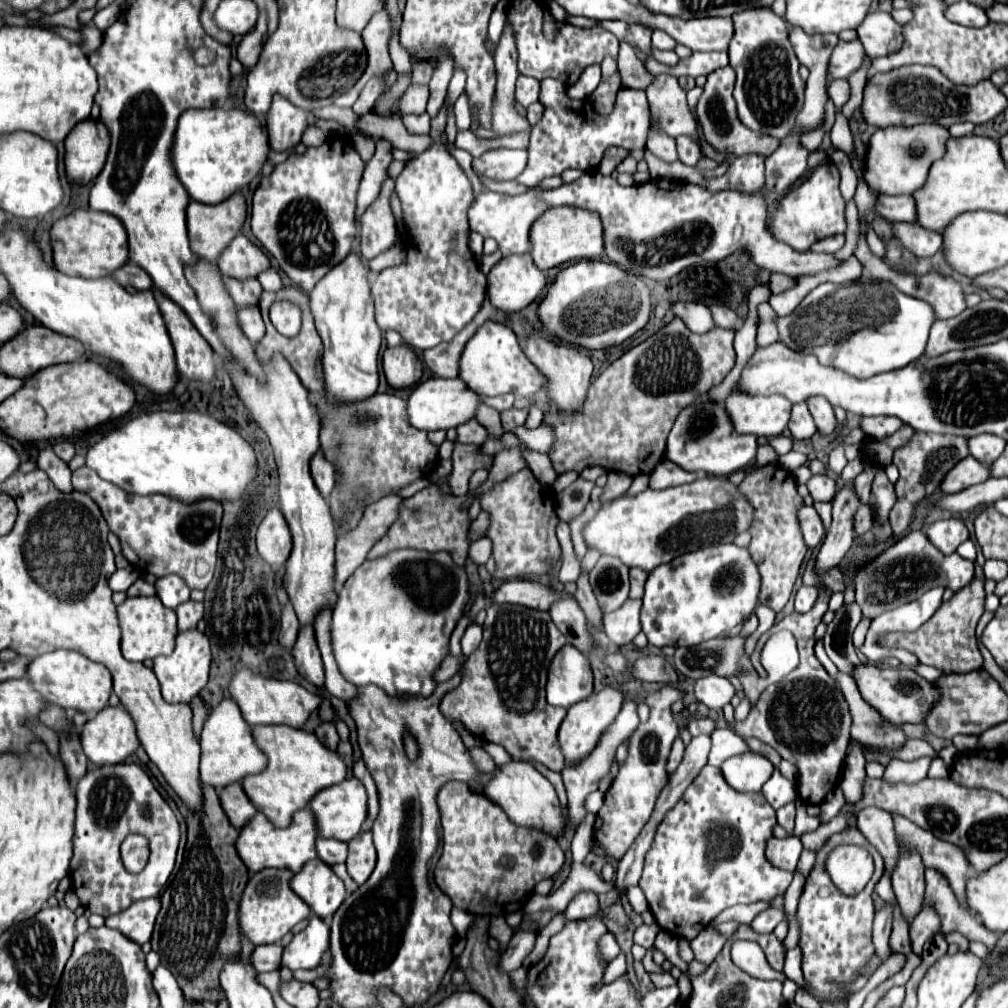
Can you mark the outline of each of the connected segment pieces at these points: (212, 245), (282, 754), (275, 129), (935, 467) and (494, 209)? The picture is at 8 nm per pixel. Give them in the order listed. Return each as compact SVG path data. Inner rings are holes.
M235 192L231 198L219 204L201 204L191 200L187 206L187 230L193 254L211 262L217 260L219 254L225 250L225 246L233 240L233 236L239 234L245 218L247 218L247 202L239 192Z
M255 726L251 732L255 744L267 756L267 768L259 774L245 776L241 784L249 800L253 800L253 806L263 812L271 824L279 828L289 826L297 808L305 808L319 790L345 780L345 762L337 752L325 748L315 734L289 726Z
M273 96L273 104L267 114L269 144L275 152L291 150L301 142L305 128L309 126L309 116L303 108L289 104L283 96Z
M915 432L913 440L907 446L895 450L893 464L899 468L901 474L895 484L897 504L889 512L889 522L895 536L901 536L911 524L911 514L915 504L923 500L927 494L933 494L939 488L941 478L949 472L949 468L953 468L965 456L969 456L967 438L953 434L933 434L933 432Z
M481 192L473 206L469 208L469 224L473 232L479 232L483 238L495 238L499 242L499 250L503 256L511 254L523 254L529 252L529 228L541 212L545 212L549 206L541 204L537 200L535 192L527 192L523 196L505 196L497 192Z

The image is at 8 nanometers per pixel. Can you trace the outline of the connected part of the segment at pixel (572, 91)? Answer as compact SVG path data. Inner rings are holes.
M589 66L581 78L567 88L567 96L573 100L587 100L601 82L601 66Z

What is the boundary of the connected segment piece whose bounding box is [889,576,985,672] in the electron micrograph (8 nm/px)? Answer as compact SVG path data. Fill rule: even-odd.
M977 578L971 580L965 588L955 592L951 600L943 602L941 608L933 614L925 626L921 626L917 632L893 632L889 644L893 648L905 648L913 652L921 664L939 668L943 672L971 672L979 670L983 666L977 638L975 638L975 626L985 612L985 580Z

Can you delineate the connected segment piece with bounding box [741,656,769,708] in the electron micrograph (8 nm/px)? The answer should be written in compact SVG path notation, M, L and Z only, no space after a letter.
M741 658L741 666L743 666L743 676L741 676L741 682L743 682L743 688L745 688L745 696L749 698L751 702L751 708L757 704L761 692L769 686L769 680L763 680L759 678L759 674L753 670L753 666L749 664L749 658Z

